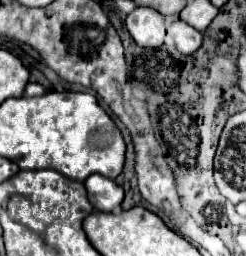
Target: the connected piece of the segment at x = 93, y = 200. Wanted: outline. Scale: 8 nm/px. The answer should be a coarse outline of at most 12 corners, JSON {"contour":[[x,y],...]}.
{"contour":[[92,174],[84,182],[90,204],[112,212],[124,200],[114,180]]}

